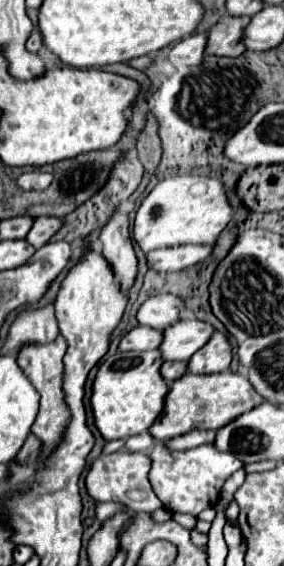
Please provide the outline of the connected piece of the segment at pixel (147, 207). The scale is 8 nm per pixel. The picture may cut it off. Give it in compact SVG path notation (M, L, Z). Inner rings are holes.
M175 175L167 177L155 185L155 189L143 199L137 215L133 239L141 247L143 253L161 247L173 245L213 245L225 225L231 221L231 205L223 195L223 185L217 179L209 177L191 177L191 175ZM201 183L199 187L195 187ZM195 187L195 195L193 195Z

